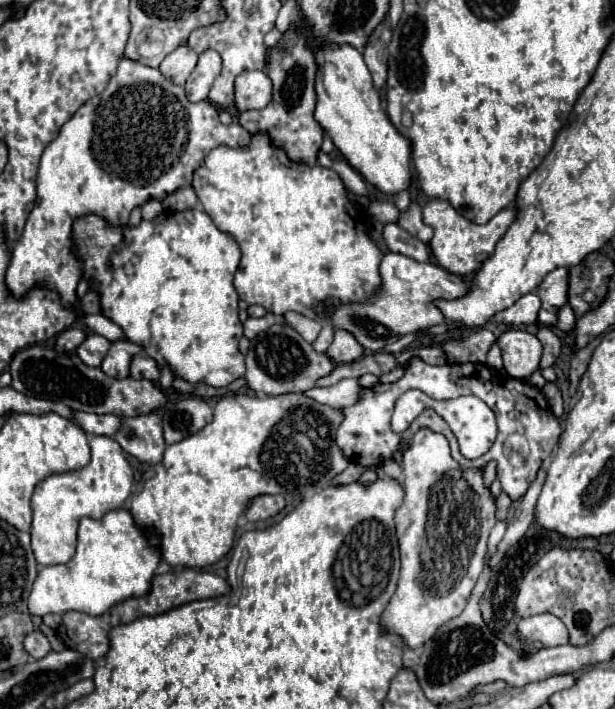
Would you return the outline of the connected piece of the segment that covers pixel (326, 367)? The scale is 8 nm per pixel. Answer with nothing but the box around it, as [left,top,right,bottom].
[245,325,333,395]

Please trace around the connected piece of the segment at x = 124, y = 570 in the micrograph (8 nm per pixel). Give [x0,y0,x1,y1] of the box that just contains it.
[27,509,159,617]

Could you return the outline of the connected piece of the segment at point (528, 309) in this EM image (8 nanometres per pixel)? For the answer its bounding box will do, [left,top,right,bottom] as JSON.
[493,293,541,325]

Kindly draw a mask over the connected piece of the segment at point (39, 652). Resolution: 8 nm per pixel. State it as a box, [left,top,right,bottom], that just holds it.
[25,629,51,659]

